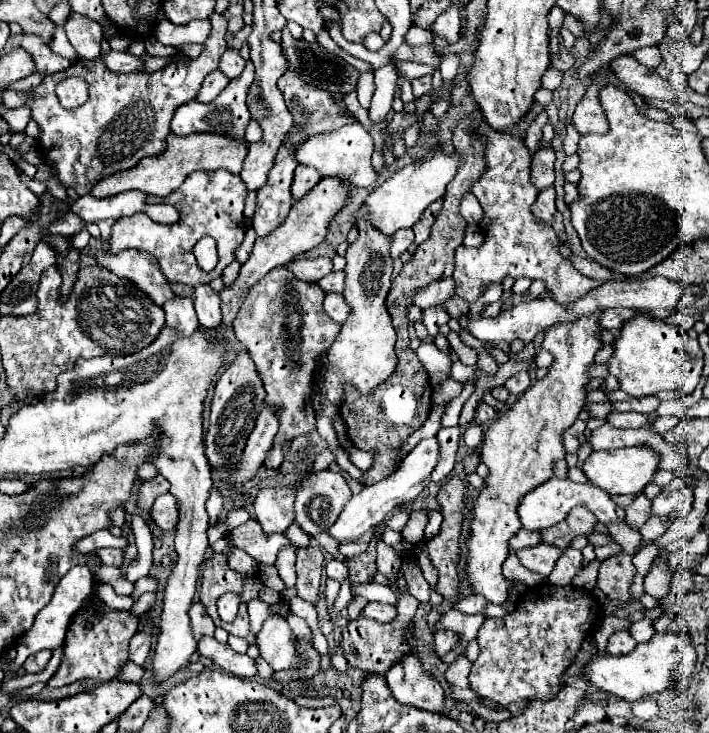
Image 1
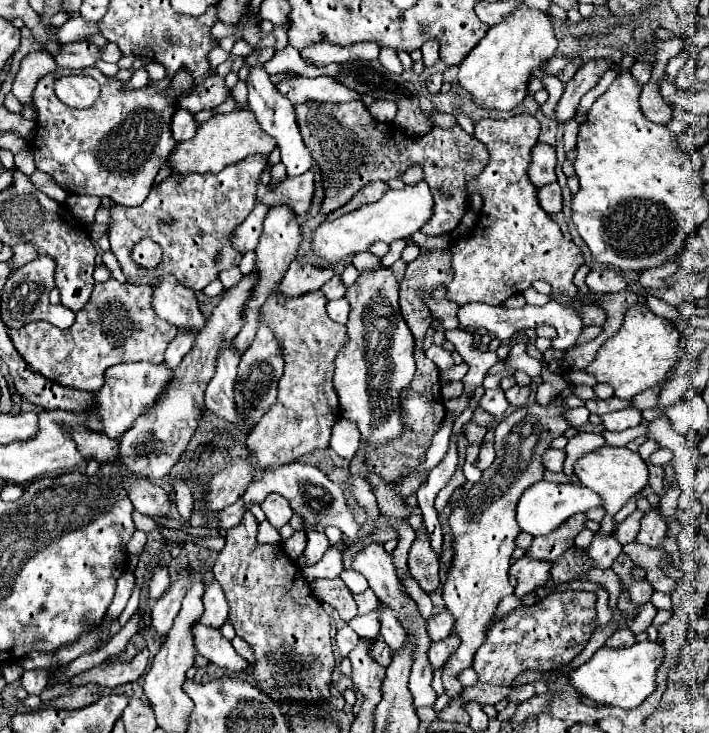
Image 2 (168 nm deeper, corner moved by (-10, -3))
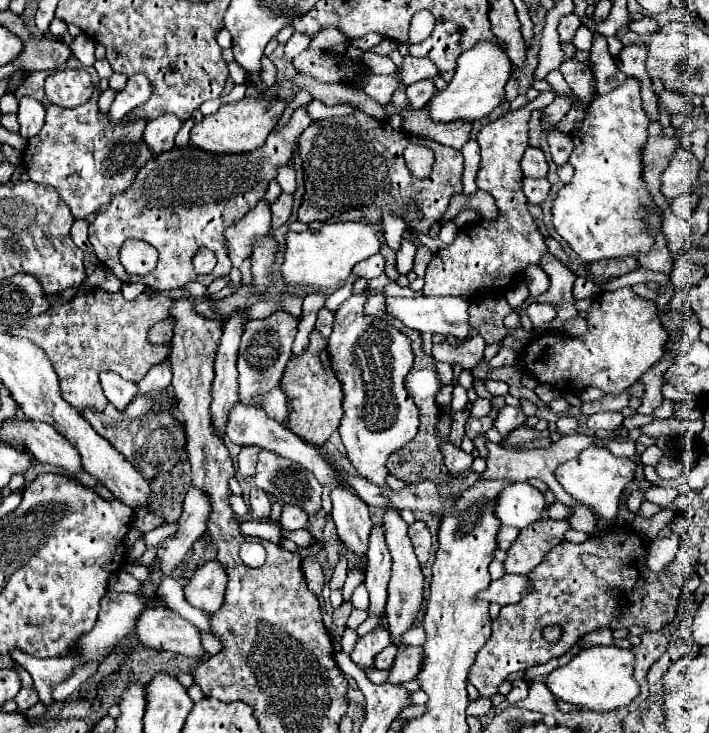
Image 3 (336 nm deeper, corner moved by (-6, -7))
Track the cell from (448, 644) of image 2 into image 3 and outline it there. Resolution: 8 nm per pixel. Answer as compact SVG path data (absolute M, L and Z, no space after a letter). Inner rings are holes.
M406 647L396 655L396 661L390 669L388 683L406 683L416 679L418 669L422 669L422 647Z

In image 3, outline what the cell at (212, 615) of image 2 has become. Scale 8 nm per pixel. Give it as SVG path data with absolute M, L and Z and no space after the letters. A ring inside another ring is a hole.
M218 561L202 563L196 569L194 577L186 583L184 597L192 607L214 615L224 603L226 581L226 573Z

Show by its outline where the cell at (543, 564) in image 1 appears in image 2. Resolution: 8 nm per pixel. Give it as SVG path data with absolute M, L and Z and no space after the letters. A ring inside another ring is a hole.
M530 557L518 559L510 567L510 575L516 577L514 593L518 597L522 597L522 595L534 591L536 587L544 585L550 579L550 569L552 569L552 565L548 561L534 561Z

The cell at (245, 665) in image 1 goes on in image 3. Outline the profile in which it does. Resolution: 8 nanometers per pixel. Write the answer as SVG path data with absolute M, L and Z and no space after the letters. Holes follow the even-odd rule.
M148 607L142 611L138 625L138 641L158 651L172 651L194 659L204 659L200 631L188 619L162 607Z

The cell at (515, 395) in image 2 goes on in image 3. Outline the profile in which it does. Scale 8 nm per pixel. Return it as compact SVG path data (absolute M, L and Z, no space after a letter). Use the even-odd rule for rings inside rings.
M504 405L504 407L500 409L496 421L494 421L494 427L496 427L502 435L508 435L512 429L524 425L524 421L526 421L526 417L524 417L524 413L522 413L520 407Z

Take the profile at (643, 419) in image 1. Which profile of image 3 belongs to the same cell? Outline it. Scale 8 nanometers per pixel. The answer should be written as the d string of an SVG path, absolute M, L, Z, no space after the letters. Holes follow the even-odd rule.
M618 411L594 413L594 415L588 417L588 427L590 427L592 431L600 431L600 429L604 429L604 431L614 431L614 429L618 429L618 427L622 425L622 421L624 421L624 415L618 413Z

